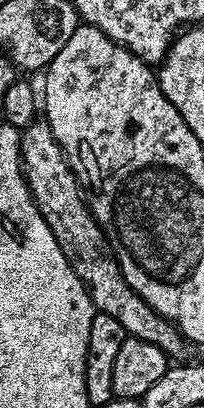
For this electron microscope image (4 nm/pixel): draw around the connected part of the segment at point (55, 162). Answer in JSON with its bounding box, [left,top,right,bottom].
[22,122,186,357]

